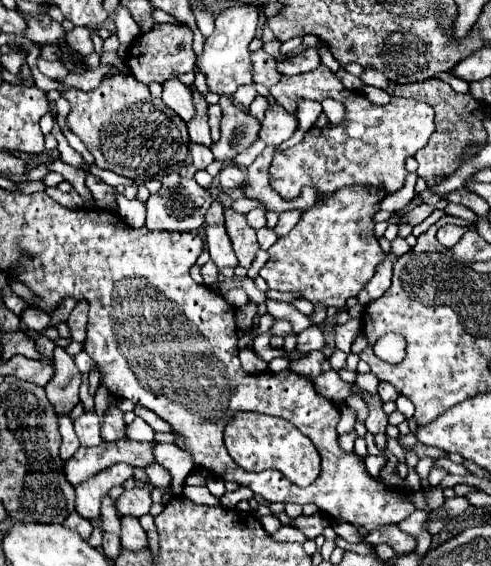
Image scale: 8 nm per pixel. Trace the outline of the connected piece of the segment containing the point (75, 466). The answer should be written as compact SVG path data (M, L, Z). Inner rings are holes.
M123 440L121 442L101 442L99 446L81 446L77 454L65 464L65 476L67 480L77 486L85 478L117 464L125 462L133 468L145 468L153 460L153 442L133 442Z

